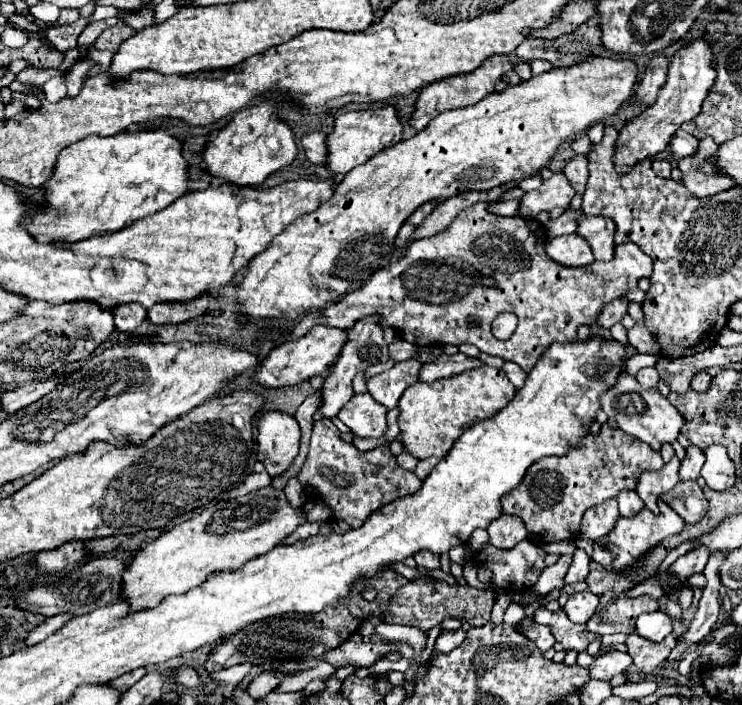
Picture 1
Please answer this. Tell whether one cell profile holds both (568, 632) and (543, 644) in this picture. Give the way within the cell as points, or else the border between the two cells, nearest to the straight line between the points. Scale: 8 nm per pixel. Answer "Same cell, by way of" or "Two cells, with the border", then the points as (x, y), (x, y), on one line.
Two cells, with the border (532, 617), (533, 621), (536, 621), (541, 625), (549, 627), (549, 629), (551, 630), (551, 635), (553, 635), (556, 642)

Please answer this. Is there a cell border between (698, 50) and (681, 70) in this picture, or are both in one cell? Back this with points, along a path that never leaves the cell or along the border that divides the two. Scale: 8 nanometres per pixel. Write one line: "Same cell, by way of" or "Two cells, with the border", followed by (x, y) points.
Same cell, by way of (687, 59)

